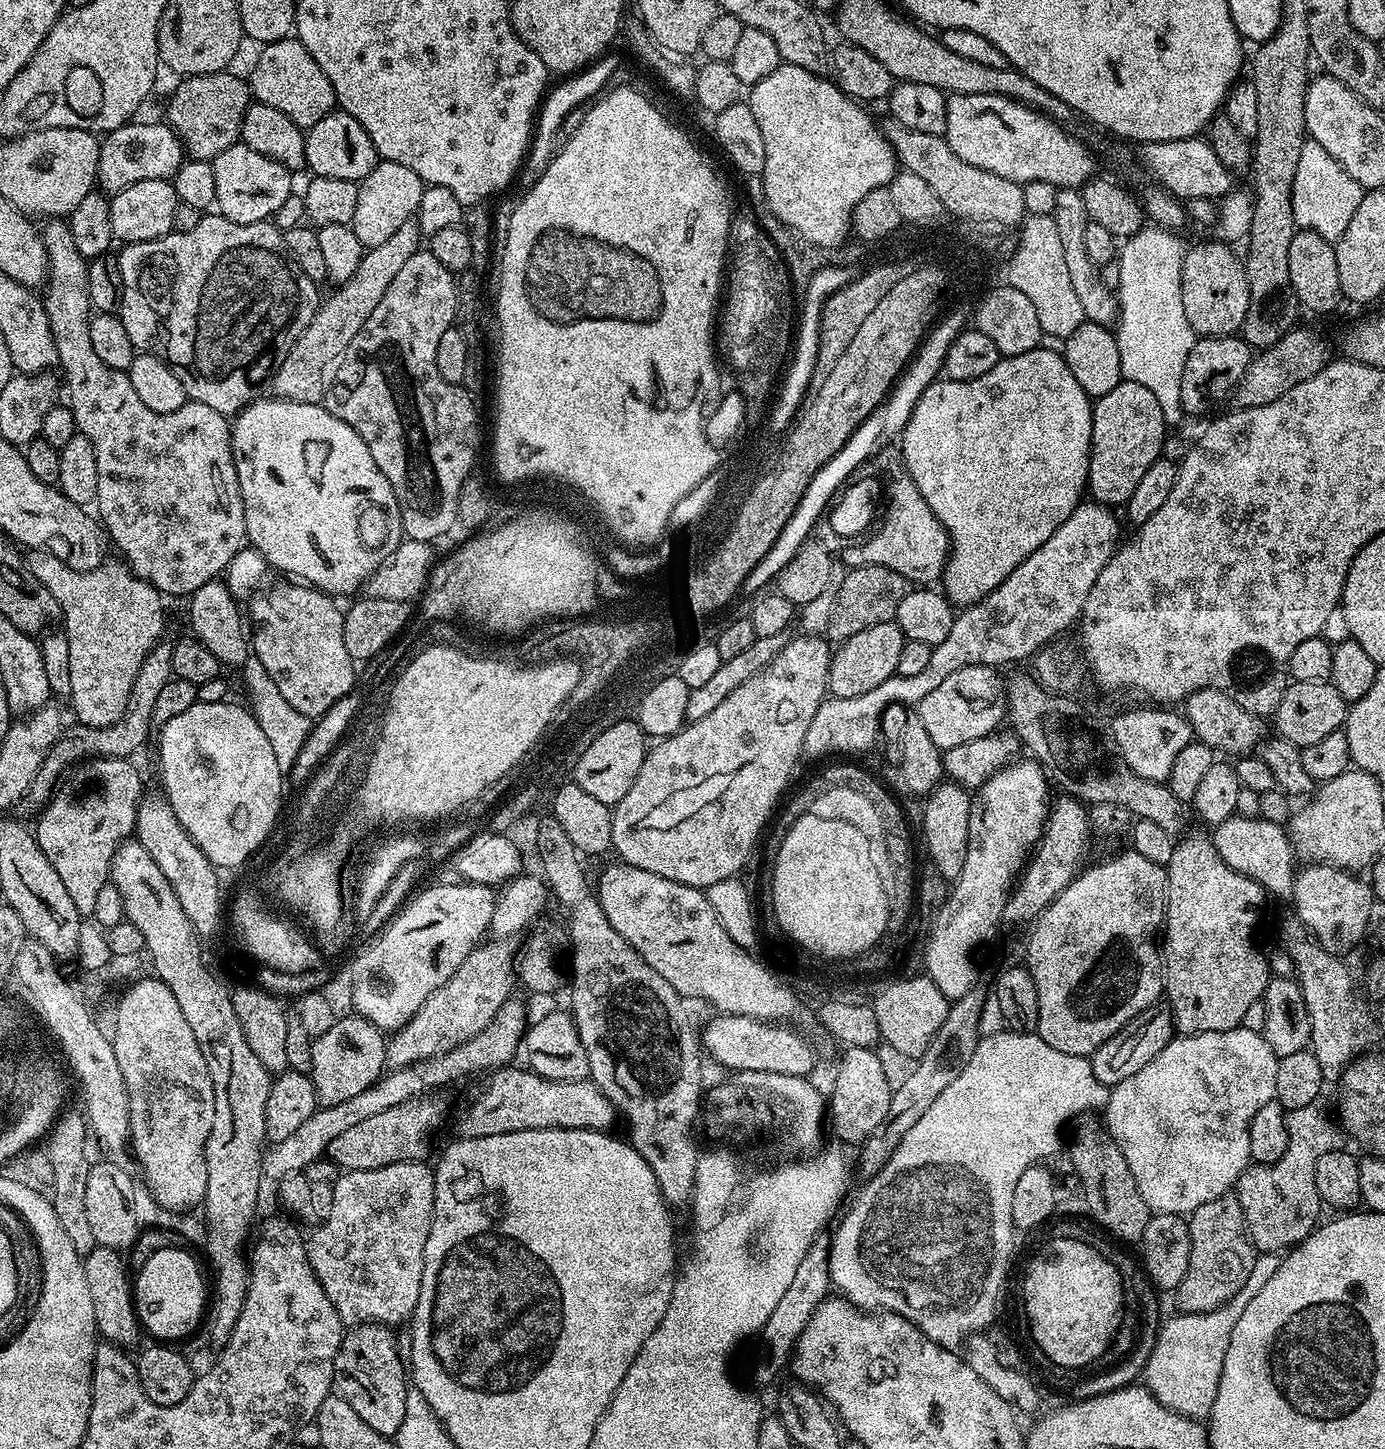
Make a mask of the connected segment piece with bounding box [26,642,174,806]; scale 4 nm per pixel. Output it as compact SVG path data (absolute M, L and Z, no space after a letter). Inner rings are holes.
M168 642L155 644L150 654L146 656L146 662L142 662L142 670L138 670L138 678L134 678L134 687L130 690L130 702L126 704L122 718L105 728L91 728L77 723L76 729L69 736L68 733L61 735L56 745L48 749L48 756L40 764L40 769L36 771L32 785L28 787L26 793L27 803L37 804L37 806L47 804L65 773L85 758L135 757L135 752L147 742L148 735L152 732L152 715L156 712L156 703L159 702L164 687L170 682L173 683L173 680L172 644Z

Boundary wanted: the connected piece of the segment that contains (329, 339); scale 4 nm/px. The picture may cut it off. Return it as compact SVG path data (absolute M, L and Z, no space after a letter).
M415 219L402 222L398 234L386 238L382 246L374 246L365 251L362 262L358 262L358 270L350 276L345 284L339 285L329 296L321 299L314 318L310 318L310 326L302 330L298 342L290 346L290 354L277 367L270 377L271 395L282 400L293 400L303 404L320 404L330 390L334 378L338 374L338 366L354 338L358 338L358 330L366 326L366 318L374 314L374 306L382 302L382 294L386 294L390 282L394 282L398 270L410 258L410 254L421 251L422 233Z

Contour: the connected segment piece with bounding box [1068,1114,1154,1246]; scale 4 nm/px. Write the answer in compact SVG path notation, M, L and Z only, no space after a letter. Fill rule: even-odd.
M1084 1114L1079 1117L1068 1156L1072 1159L1077 1178L1080 1179L1084 1204L1093 1216L1091 1219L1109 1236L1132 1246L1142 1238L1142 1234L1146 1234L1146 1222L1150 1222L1154 1213L1146 1206L1142 1194L1138 1194L1138 1182L1134 1182L1134 1174L1130 1174L1130 1166L1126 1166L1122 1150L1118 1150L1107 1127L1092 1116L1095 1115Z

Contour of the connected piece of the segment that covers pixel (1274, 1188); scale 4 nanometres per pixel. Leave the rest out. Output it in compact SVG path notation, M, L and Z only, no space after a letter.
M1319 1103L1287 1113L1286 1154L1273 1164L1253 1163L1236 1179L1234 1194L1246 1218L1248 1237L1260 1254L1280 1254L1301 1244L1321 1223L1322 1201L1316 1185L1316 1167L1322 1154L1341 1151L1346 1133L1335 1119L1320 1109Z

